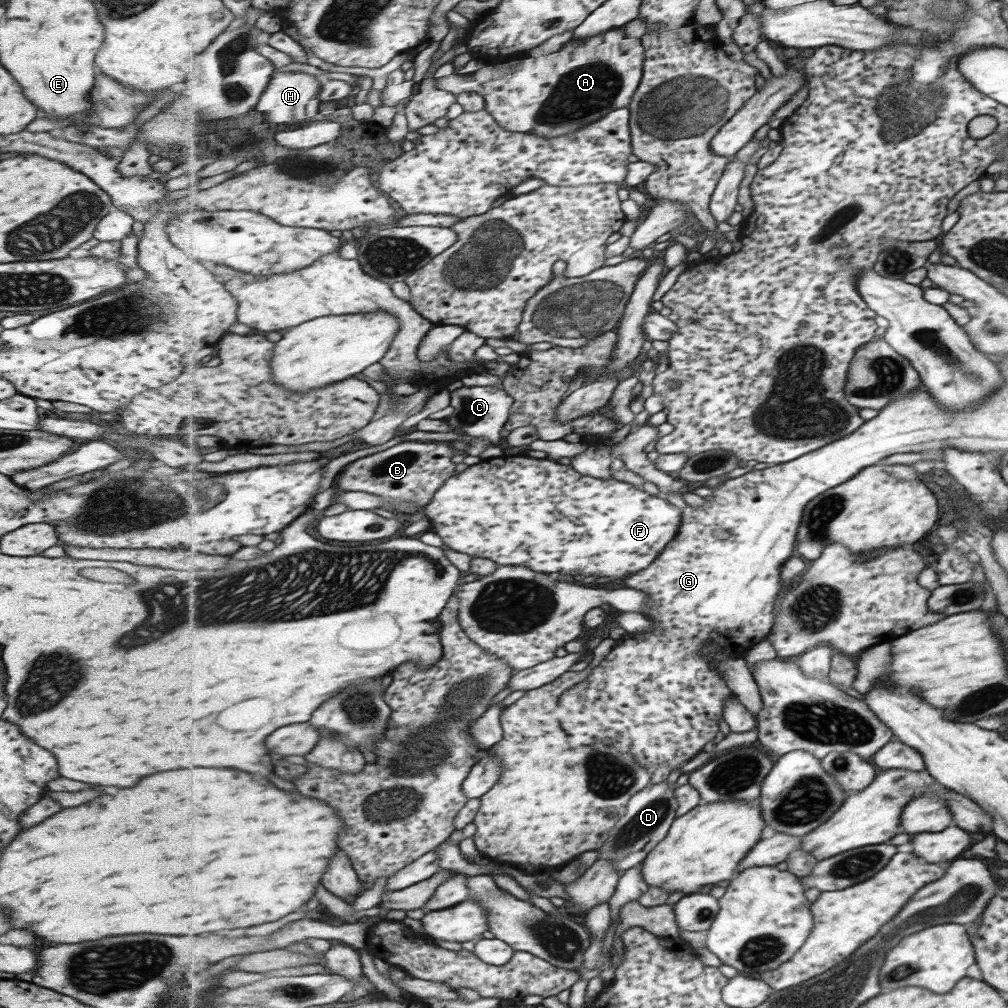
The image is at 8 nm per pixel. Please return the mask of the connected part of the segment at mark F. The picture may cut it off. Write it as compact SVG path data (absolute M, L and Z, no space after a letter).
M507 456L507 458L494 457L488 460L481 460L475 465L467 467L464 471L457 472L453 478L446 480L446 483L434 494L433 500L423 508L423 513L431 522L431 530L457 552L465 552L469 556L477 558L491 558L497 564L503 566L529 566L537 572L561 572L561 574L583 574L583 576L611 576L611 578L627 578L631 574L637 574L639 570L645 570L651 566L651 562L666 550L679 534L683 520L683 510L673 505L665 496L651 495L645 492L642 487L635 487L633 484L615 480L613 478L599 478L585 476L577 472L571 464L557 464L553 460L537 460L527 456Z

